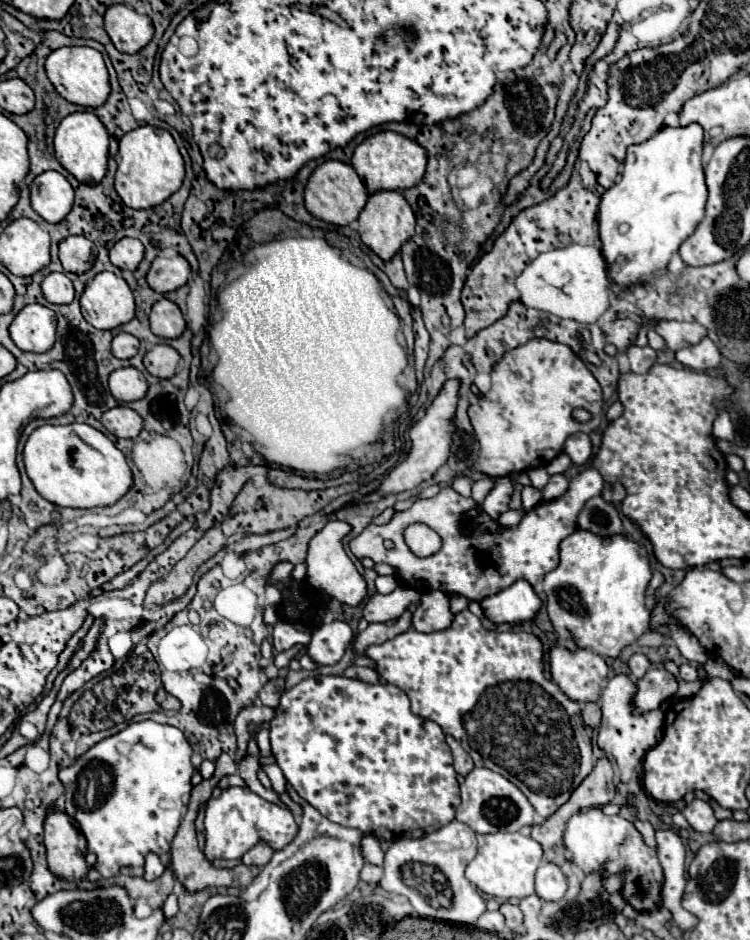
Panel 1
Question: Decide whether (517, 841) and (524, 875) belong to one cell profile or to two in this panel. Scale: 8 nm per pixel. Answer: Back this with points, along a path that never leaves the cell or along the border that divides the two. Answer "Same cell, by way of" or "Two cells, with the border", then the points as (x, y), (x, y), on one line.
Same cell, by way of (521, 856)

